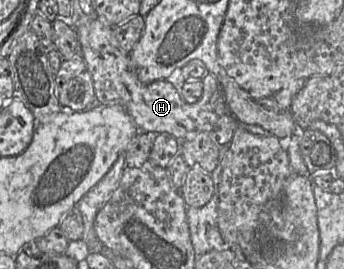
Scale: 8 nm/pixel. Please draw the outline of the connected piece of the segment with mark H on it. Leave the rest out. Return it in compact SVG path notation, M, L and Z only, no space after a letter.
M96 18L89 27L81 27L78 34L81 55L93 80L95 104L122 106L140 132L169 133L179 141L193 139L198 133L207 132L218 146L231 142L240 123L229 110L224 90L211 72L207 71L201 79L202 97L194 104L186 103L168 80L143 84L131 65L129 54L122 53L118 48L112 27Z

